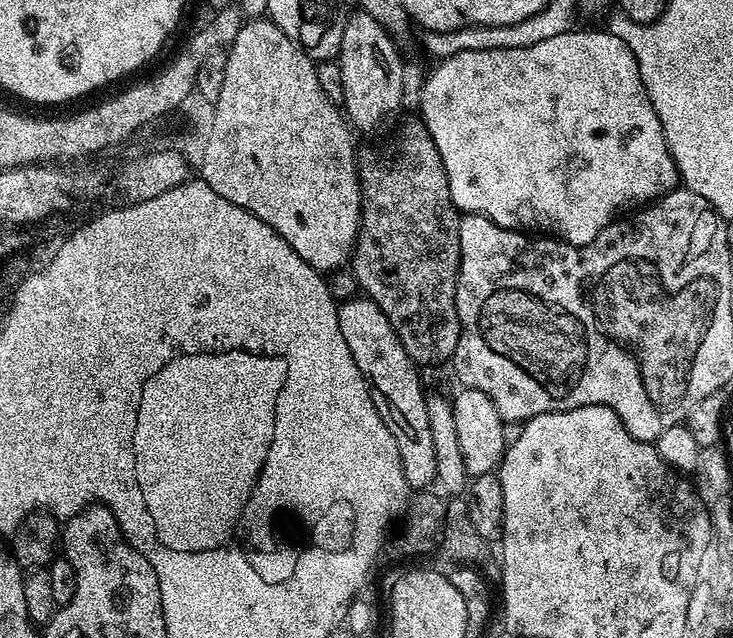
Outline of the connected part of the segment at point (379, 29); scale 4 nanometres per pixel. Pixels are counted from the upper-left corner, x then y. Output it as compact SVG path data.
M359 10L349 11L346 26L342 30L338 63L342 70L342 108L353 129L361 128L364 132L372 132L391 112L399 110L400 103L404 100L404 60L400 57L396 44L394 37L375 18L370 18L370 14Z

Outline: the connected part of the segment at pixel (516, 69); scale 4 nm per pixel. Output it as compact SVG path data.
M607 30L576 31L554 34L554 38L546 38L546 42L534 42L534 46L526 46L522 51L505 48L466 50L462 54L454 54L439 61L435 65L437 68L425 78L424 85L420 88L418 116L434 138L438 154L442 154L442 162L446 166L446 178L450 182L450 198L461 213L473 212L490 218L503 228L535 230L540 234L551 234L555 239L565 240L568 244L582 246L594 242L594 238L602 229L621 214L639 209L653 200L659 200L661 196L677 187L676 163L666 146L662 122L658 122L658 114L642 86L642 78L638 74L638 62L634 54L630 54L630 46L626 46L622 38Z

